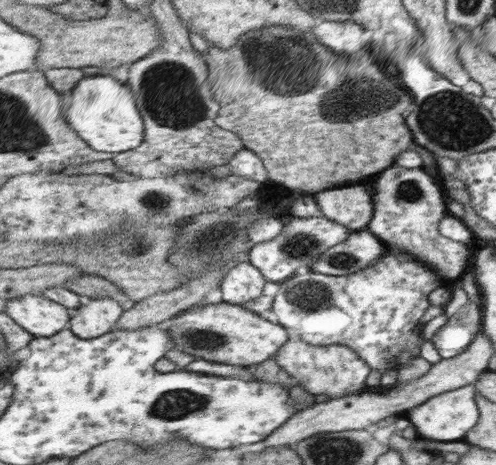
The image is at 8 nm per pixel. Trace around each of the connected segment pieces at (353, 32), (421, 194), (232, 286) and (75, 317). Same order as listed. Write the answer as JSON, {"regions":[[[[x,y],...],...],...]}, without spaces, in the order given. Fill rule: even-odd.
{"regions":[[[[353,21],[325,22],[315,28],[315,38],[319,43],[329,47],[331,51],[349,54],[361,48],[363,27]]],[[[391,165],[377,174],[377,178],[373,180],[375,183],[375,220],[371,220],[371,228],[363,230],[387,242],[383,246],[409,253],[412,258],[421,261],[436,274],[443,276],[445,280],[460,278],[471,252],[466,244],[449,240],[439,232],[439,220],[442,220],[441,206],[445,212],[445,204],[431,176],[421,172],[419,168],[401,168]]],[[[250,261],[233,266],[225,274],[219,294],[221,301],[229,304],[243,305],[263,298],[263,290],[268,280]]],[[[108,297],[84,298],[71,316],[71,330],[85,340],[99,338],[116,331],[123,312],[121,304]]]]}

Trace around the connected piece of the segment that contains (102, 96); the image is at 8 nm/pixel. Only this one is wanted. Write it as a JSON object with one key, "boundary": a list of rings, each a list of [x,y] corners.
{"boundary":[[[109,74],[83,77],[72,91],[72,104],[65,111],[72,130],[99,152],[127,152],[141,146],[145,124],[137,110],[136,98],[129,84],[121,84]]]}

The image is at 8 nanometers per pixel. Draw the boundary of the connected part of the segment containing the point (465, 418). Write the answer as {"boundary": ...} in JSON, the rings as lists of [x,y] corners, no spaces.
{"boundary":[[[473,383],[465,384],[454,390],[433,396],[419,406],[409,408],[404,416],[414,426],[414,430],[421,434],[421,438],[437,440],[437,442],[459,441],[463,436],[466,436],[465,432],[469,432],[469,428],[477,420],[473,394],[475,394]]]}

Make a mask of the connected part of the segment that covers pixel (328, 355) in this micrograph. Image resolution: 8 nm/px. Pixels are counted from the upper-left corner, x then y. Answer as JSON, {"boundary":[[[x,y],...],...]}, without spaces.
{"boundary":[[[289,340],[285,347],[276,355],[277,364],[289,375],[298,379],[298,385],[303,386],[311,395],[327,395],[330,399],[339,399],[359,393],[363,388],[365,376],[369,374],[369,365],[359,360],[359,356],[347,346],[313,346],[305,340]]]}

